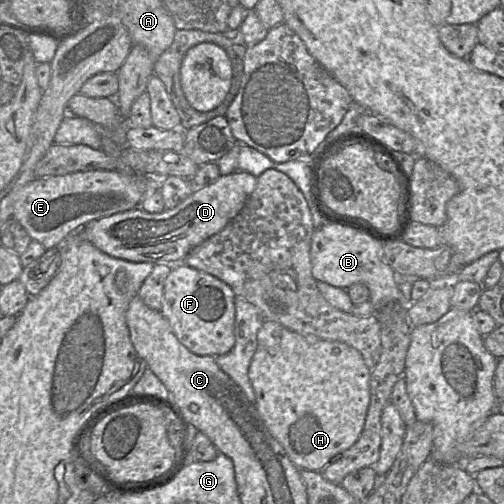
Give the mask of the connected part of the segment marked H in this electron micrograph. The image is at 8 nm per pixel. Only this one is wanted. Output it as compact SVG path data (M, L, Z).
M264 321L257 334L257 349L248 376L253 386L255 407L265 427L299 468L322 471L359 438L370 402L370 374L361 353L339 341L308 339L274 321Z

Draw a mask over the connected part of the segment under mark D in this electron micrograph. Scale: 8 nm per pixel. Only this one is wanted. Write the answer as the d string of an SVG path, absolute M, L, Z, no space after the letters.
M235 171L228 175L220 175L212 184L196 189L192 195L173 209L166 209L161 213L148 213L142 208L134 209L90 221L72 236L81 236L91 242L102 252L109 256L124 259L130 262L150 262L153 264L175 265L181 263L183 258L196 246L219 233L232 221L245 206L249 196L254 191L257 178L244 171Z

